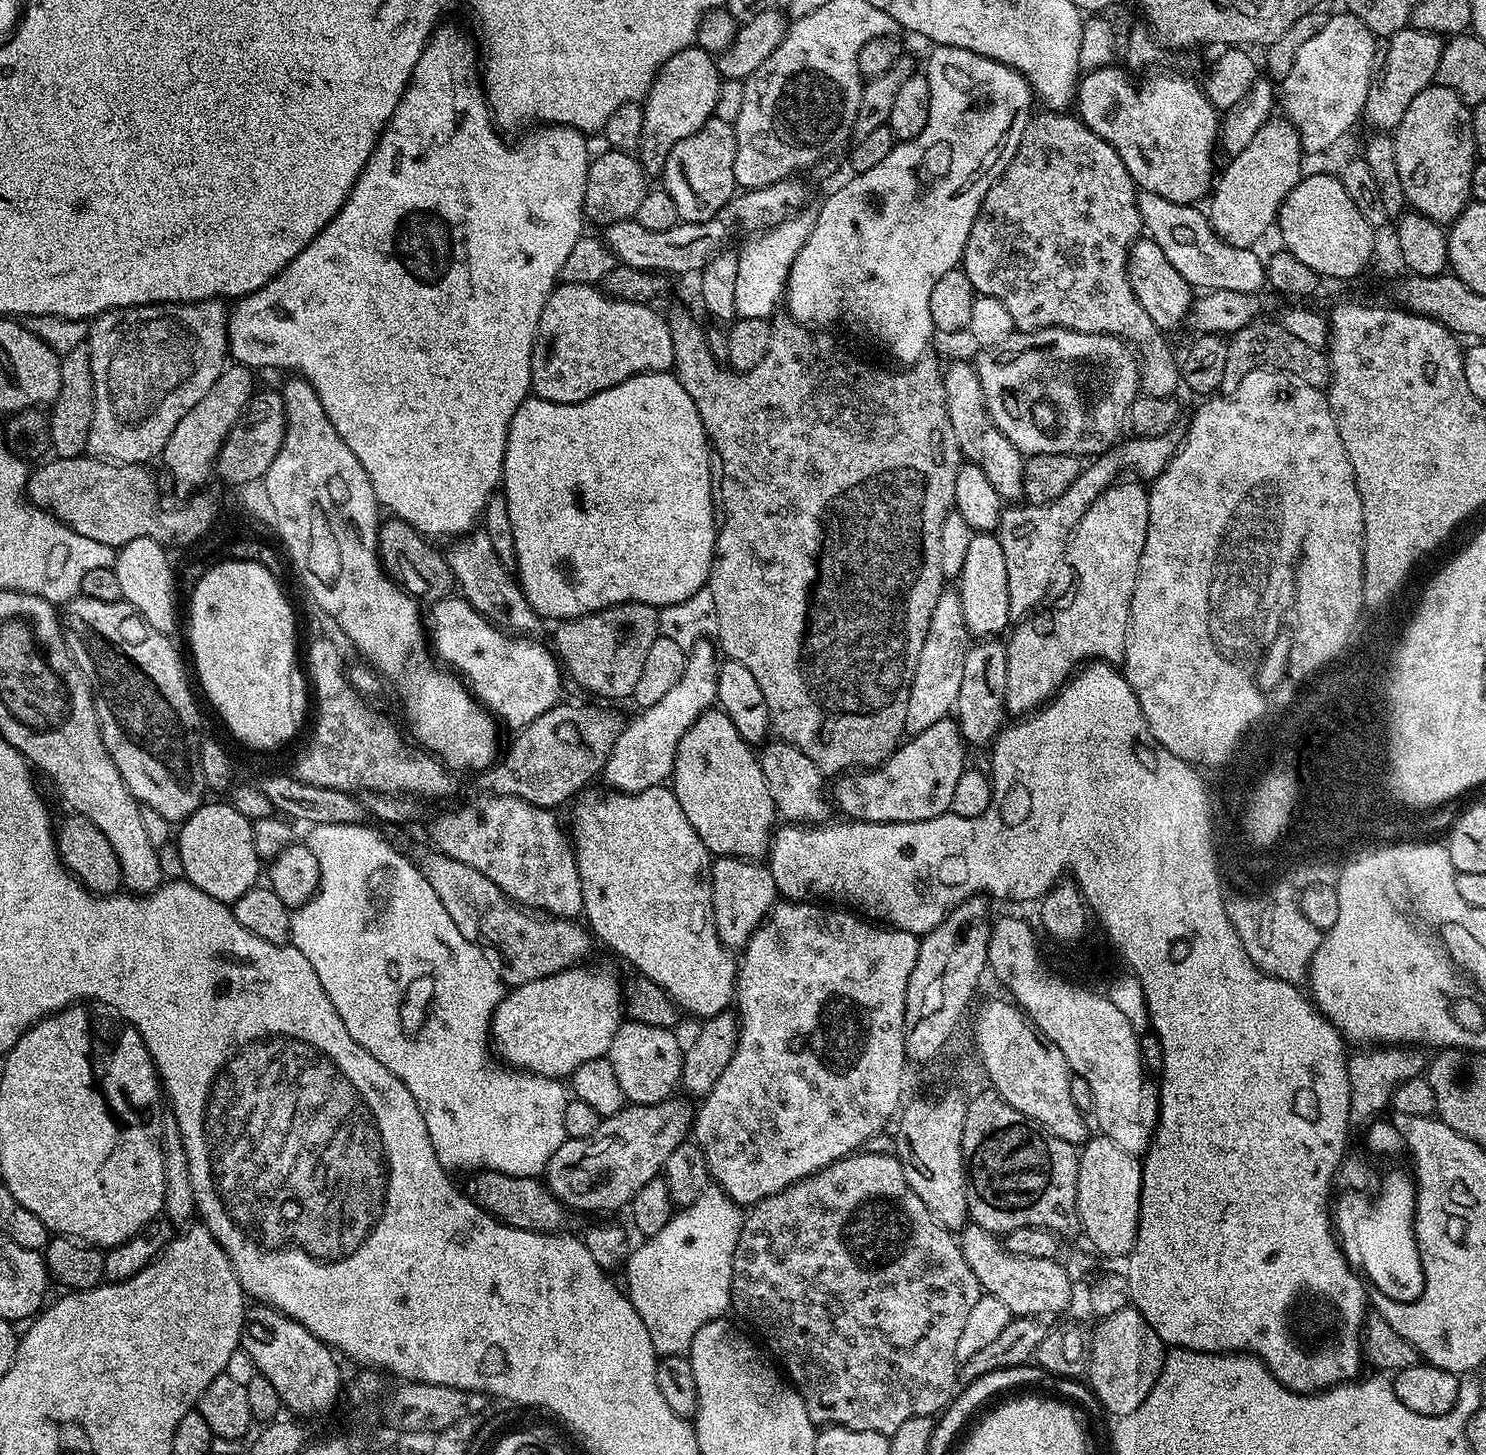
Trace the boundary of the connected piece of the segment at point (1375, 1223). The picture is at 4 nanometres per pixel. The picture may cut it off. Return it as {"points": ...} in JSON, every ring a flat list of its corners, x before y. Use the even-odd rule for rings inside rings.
{"points":[[1392,1170,1383,1178,1371,1203,1372,1216,1360,1228,1344,1228,1343,1236,1338,1238,1344,1256,1378,1288,1379,1295,1403,1304,1416,1301,1425,1289,1425,1274,1415,1233,1415,1181,1409,1173]]}

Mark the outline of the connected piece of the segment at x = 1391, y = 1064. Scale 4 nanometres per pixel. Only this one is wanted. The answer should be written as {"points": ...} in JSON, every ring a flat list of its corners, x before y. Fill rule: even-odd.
{"points":[[1364,1046,1353,1051,1348,1058,1348,1077,1350,1078,1350,1114,1349,1125,1368,1126,1381,1115,1383,1108,1387,1109,1392,1102,1394,1090,1402,1086,1402,1082,1410,1082,1410,1078,1421,1075,1426,1068,1425,1053,1416,1046]]}

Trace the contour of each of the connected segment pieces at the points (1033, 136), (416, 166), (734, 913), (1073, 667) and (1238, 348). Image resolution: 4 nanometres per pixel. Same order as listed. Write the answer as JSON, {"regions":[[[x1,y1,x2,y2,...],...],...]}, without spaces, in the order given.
{"regions":[[[1040,110,1040,113,1033,115,1028,123,1024,126,1022,142,1018,142,1018,150,1014,154,1011,164,1008,165,994,186,982,198,978,214,974,218,974,226,970,226,968,241,964,247,964,258,962,267,966,278,970,278,972,288,981,296,993,296,1002,302,1006,310,1010,312,1015,327,1025,334,1036,332,1040,328,1069,328,1075,332,1103,332,1105,334,1115,333,1116,328,1124,328,1123,335,1127,343,1138,353,1138,363,1140,366,1140,390,1145,396,1162,398,1167,400,1175,397,1177,394,1176,387,1179,389,1182,384,1180,375,1180,366,1178,356,1172,353,1170,345,1164,341,1165,333,1156,327,1156,323,1142,310,1142,302,1134,294,1134,290,1128,281,1128,249,1136,243,1142,232,1140,222,1140,211,1136,205,1138,189,1136,183,1130,178,1122,158,1094,130,1090,130,1075,115,1065,114,1064,112,1053,112,1051,110]],[[440,26,433,31,432,37,429,38,427,46,422,50,422,54,414,66,412,77,402,94,402,98,398,102,398,106,394,110,394,114,388,119,388,127,385,128,379,142,376,143,376,149,370,154,362,174,354,182,354,186,342,206,342,210,338,210,335,218,312,239,310,246,306,246,306,250,302,250,302,254,298,254,298,258,291,260,277,276,270,282,266,282,266,286,254,290,248,296,239,297,233,303,236,305,231,305,228,313,228,351,231,359,235,363,243,364,244,367,253,370,259,370,259,368,285,368,288,374,299,374,308,380,314,386,314,390,318,394,318,400,322,402,322,410,326,410,326,418,330,418,330,426,334,426,334,430,338,430,342,442,346,442,346,446,350,446,350,450,354,450,354,458,358,458,358,462,362,462,362,470,366,470,366,474,374,486,376,501,380,504,381,509,388,511,389,508,392,511,389,513,395,519,404,520,407,524,419,530,422,535,429,538,437,538,436,536,459,538,473,531,481,523,488,500,501,485,510,422,514,418,518,406,522,406,522,402,529,399,530,396,532,386,532,347,536,341,536,331,538,330,538,322,542,318,542,310,550,298,552,289,556,287,560,280,562,265,566,262,566,257,570,254,570,250,574,250,574,242,578,242,578,238,585,235,586,232,586,228,584,228,584,224,586,225,584,195,586,194,586,174,588,173,590,163,590,155,588,156,589,137,577,130,577,128,568,128,564,124,536,126,529,131,533,132,517,148,511,148,500,137,503,135,498,131,488,107,488,101,482,87,482,72,478,64,476,68,477,41,473,40,466,33,459,32,456,28,443,28,443,26]],[[717,856,712,861,712,909,714,910,714,926,718,930,718,938,729,950,743,949,748,939,753,936,761,924,768,918,769,912,778,903,776,883,771,868,755,860,742,860,739,856]],[[1117,482,1107,488,1076,523,1066,553,1066,564,1072,567,1072,572,1076,575,1076,593,1073,594,1072,601,1065,608,1056,608,1053,612,1048,606,1041,607,1019,621,1015,625,1016,629,1011,629,1012,637,1006,640,1008,653,1004,706,1011,715,1013,712,1013,717,1023,717,1047,704,1085,662,1100,661,1116,666,1123,661,1134,582,1138,578,1148,529,1149,489,1143,483,1131,483]],[[1265,318,1242,326,1238,331,1227,337,1228,349,1226,350,1226,371,1222,373,1222,382,1219,391,1231,394,1238,390,1242,378,1259,368,1275,368,1296,379,1306,382,1310,386,1324,390,1327,389,1328,381,1332,379,1332,364,1328,360,1328,353,1324,348,1309,346,1302,342,1290,330,1283,328,1279,322,1272,324]]]}

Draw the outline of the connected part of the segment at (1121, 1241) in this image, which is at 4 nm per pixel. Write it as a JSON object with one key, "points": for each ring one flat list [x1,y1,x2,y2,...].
{"points":[[1093,1135,1084,1141,1078,1155,1078,1198,1076,1214,1079,1227,1104,1256,1127,1257,1132,1251,1140,1213,1141,1161,1130,1150,1122,1150,1114,1138]]}

